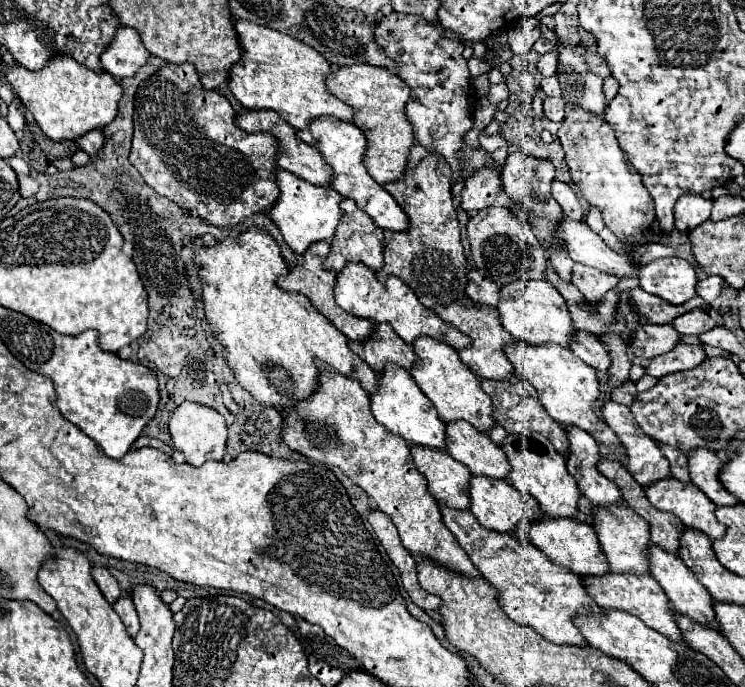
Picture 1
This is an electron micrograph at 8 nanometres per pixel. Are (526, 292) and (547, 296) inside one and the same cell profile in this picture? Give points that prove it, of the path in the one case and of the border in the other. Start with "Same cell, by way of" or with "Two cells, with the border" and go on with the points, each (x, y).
Same cell, by way of (537, 299)

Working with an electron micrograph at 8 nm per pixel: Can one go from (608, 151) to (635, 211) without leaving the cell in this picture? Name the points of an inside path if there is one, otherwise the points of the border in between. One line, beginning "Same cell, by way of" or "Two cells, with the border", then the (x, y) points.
Same cell, by way of (626, 190), (630, 218)

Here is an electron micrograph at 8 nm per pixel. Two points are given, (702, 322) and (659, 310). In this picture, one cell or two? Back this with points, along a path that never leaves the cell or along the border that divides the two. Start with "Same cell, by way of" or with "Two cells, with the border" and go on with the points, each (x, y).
Two cells, with the border (672, 324), (673, 319), (676, 319), (677, 317), (679, 317), (679, 315), (684, 315), (685, 313), (692, 311), (693, 309), (701, 308)

